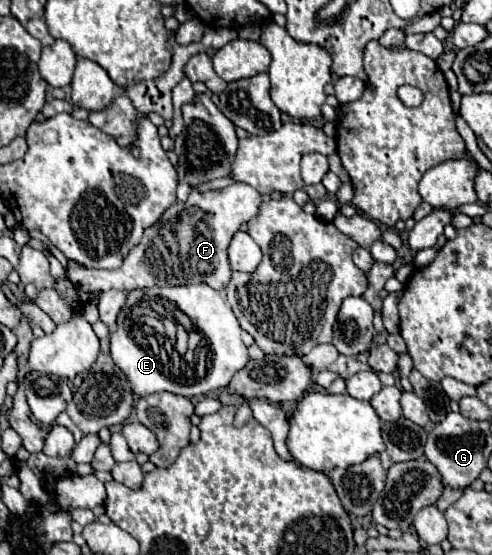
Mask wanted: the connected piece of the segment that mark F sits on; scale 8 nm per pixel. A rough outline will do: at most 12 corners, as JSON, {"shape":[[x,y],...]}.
{"shape":[[247,183],[193,191],[119,269],[69,261],[83,291],[207,283],[233,273],[229,241],[257,215]]}

